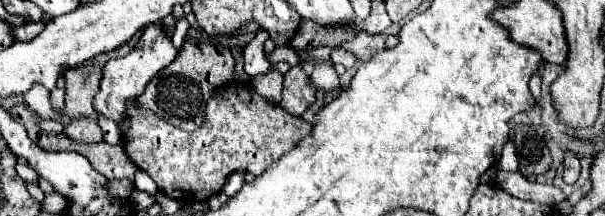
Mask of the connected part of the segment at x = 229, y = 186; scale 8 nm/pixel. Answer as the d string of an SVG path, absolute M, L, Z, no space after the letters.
M245 172L232 173L228 177L222 191L224 191L224 193L226 193L228 197L233 197L245 184L244 175L245 175Z

